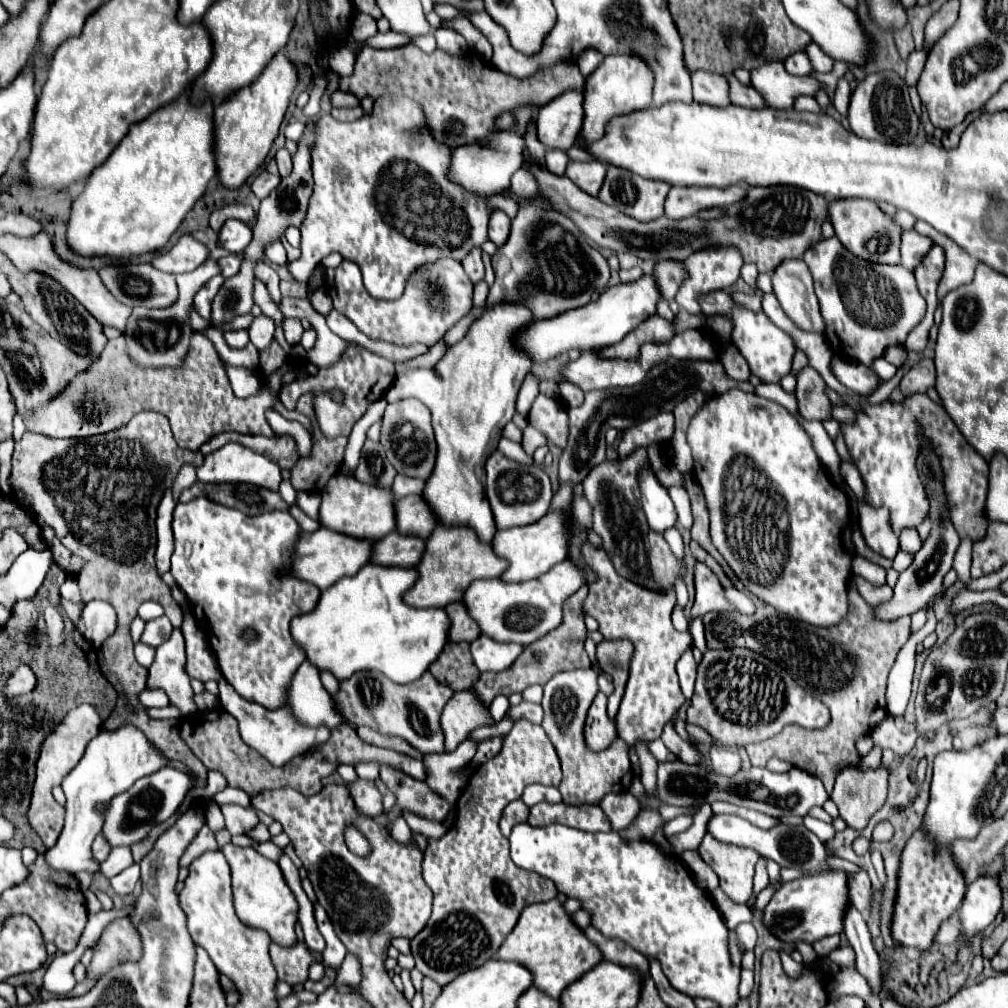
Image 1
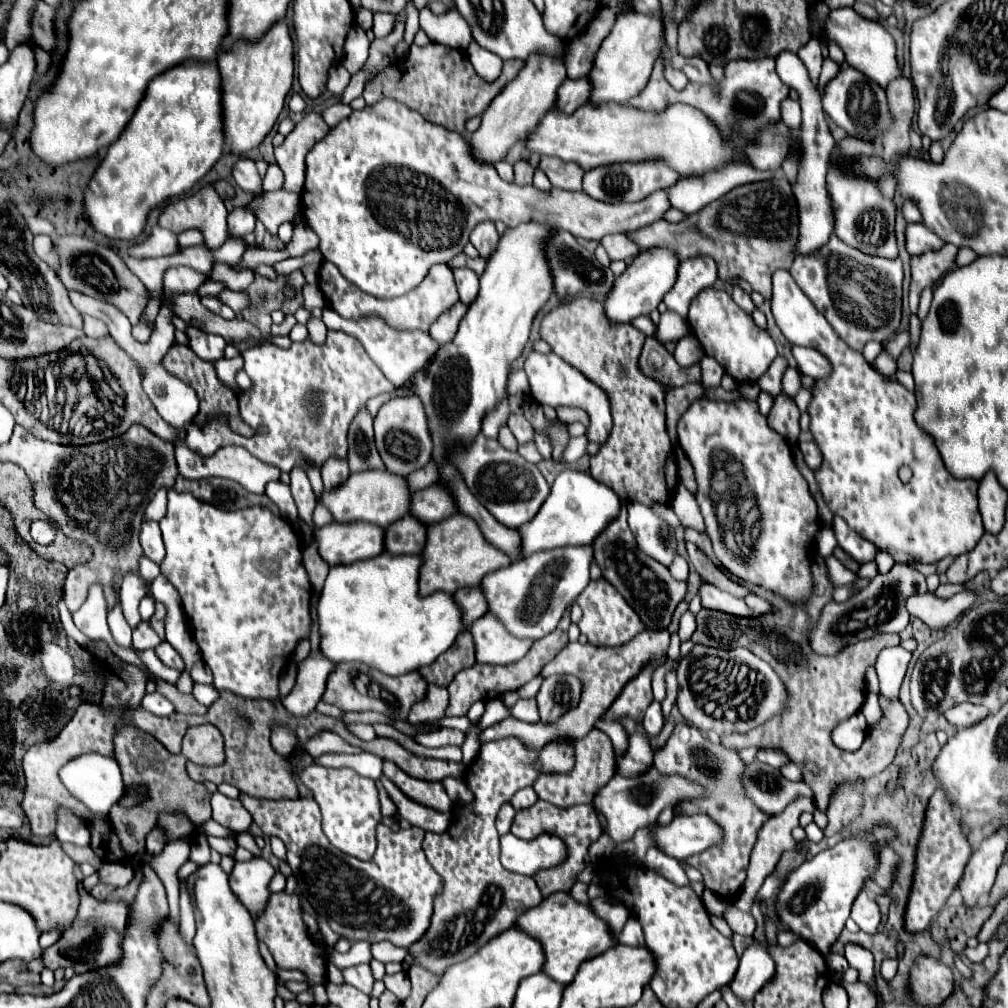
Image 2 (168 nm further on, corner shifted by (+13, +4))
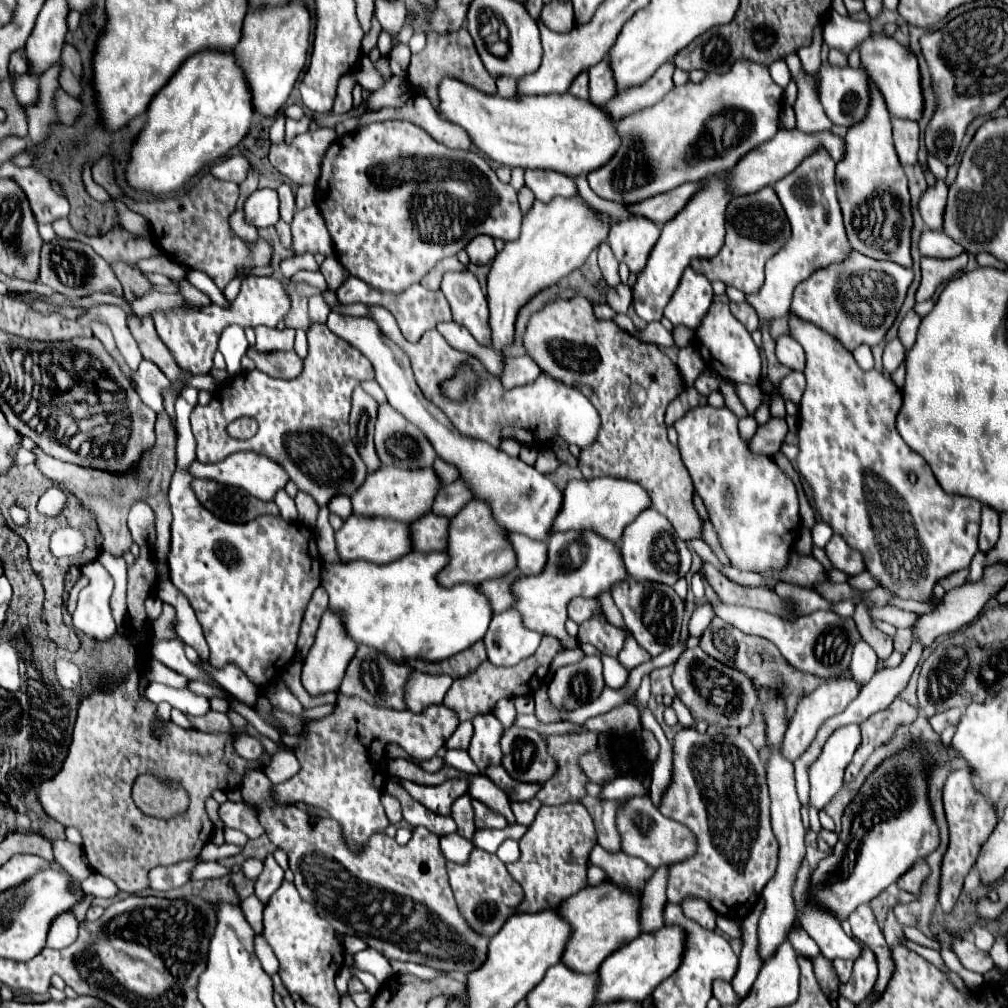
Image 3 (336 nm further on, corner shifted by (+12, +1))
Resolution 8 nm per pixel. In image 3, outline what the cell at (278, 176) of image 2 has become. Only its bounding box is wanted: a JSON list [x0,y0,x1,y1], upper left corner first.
[278,183,294,223]

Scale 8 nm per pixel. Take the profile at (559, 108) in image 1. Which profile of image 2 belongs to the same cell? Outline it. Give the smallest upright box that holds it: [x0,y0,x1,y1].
[555,78,591,112]

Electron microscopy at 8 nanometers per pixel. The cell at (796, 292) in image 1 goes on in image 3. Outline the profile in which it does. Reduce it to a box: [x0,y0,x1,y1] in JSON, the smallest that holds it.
[788,313,982,599]

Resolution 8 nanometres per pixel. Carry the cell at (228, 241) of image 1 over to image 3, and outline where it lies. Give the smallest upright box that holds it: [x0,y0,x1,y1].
[244,189,280,229]

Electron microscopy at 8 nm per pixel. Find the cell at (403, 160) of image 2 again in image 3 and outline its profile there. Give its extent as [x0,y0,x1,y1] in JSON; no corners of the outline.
[316,121,522,293]

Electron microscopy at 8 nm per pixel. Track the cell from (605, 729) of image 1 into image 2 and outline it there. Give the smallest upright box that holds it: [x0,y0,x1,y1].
[539,742,575,774]

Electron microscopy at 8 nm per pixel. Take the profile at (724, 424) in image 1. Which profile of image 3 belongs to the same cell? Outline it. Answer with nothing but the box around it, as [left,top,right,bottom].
[674,407,800,573]

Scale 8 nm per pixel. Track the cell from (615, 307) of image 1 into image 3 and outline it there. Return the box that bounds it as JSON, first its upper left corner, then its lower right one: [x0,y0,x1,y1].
[632,177,732,321]

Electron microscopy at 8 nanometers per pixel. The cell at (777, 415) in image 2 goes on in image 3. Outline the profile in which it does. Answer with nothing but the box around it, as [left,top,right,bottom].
[750,417,788,455]

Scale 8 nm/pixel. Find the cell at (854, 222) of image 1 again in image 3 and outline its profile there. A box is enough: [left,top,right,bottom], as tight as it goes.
[836,87,912,267]

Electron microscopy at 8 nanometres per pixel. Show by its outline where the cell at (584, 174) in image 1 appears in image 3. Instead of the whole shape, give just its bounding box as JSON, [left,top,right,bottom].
[526,169,578,201]

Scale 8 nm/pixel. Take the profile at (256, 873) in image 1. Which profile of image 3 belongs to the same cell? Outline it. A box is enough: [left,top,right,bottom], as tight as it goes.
[242,859,262,881]

